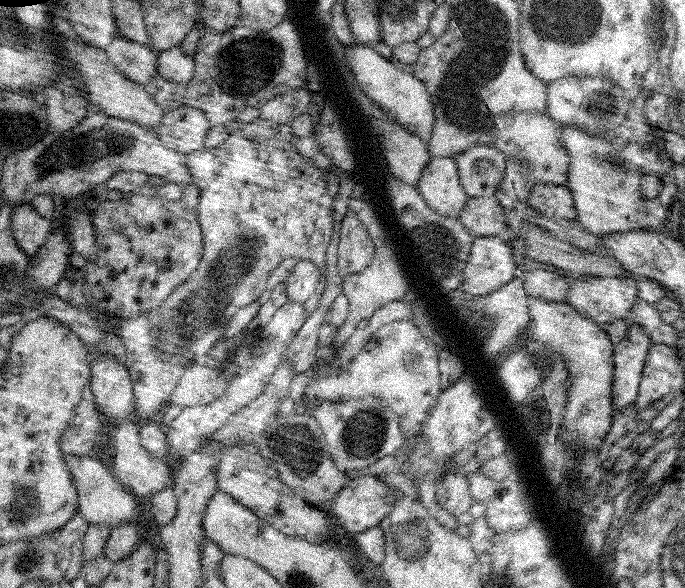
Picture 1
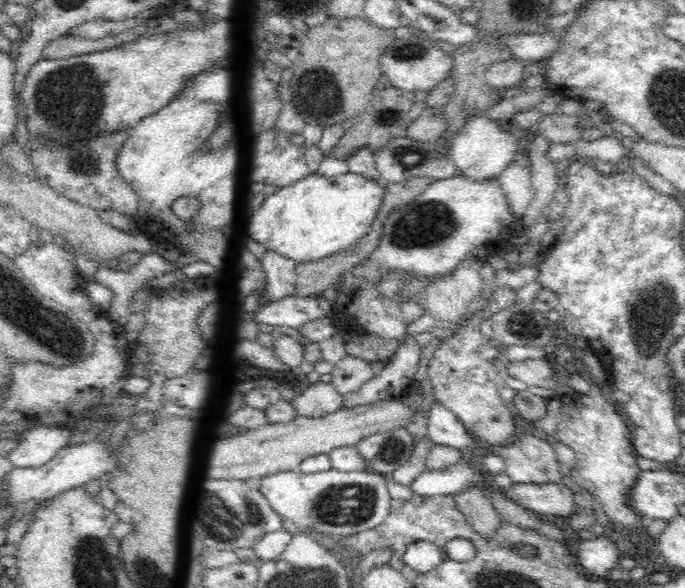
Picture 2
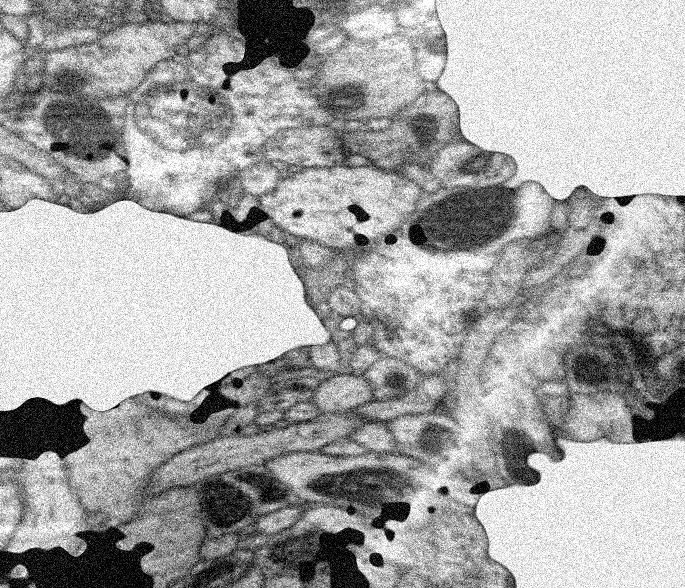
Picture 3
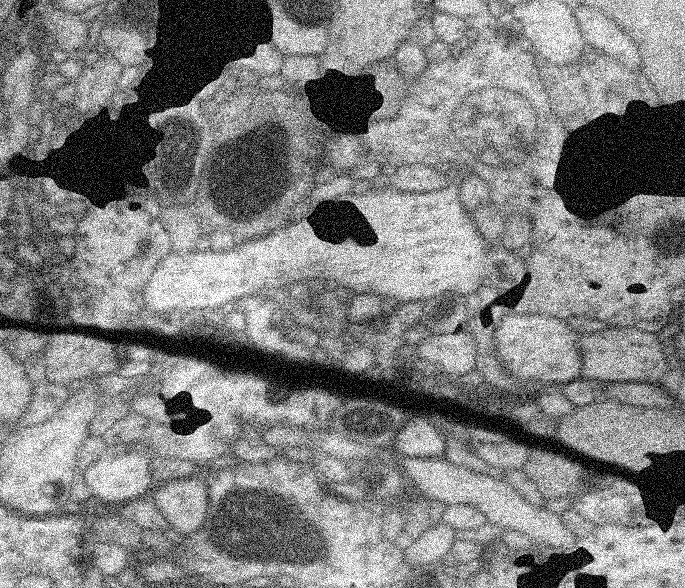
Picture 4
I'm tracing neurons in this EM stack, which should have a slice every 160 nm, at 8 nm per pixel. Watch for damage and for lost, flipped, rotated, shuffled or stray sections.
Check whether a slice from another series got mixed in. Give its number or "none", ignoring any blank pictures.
1

